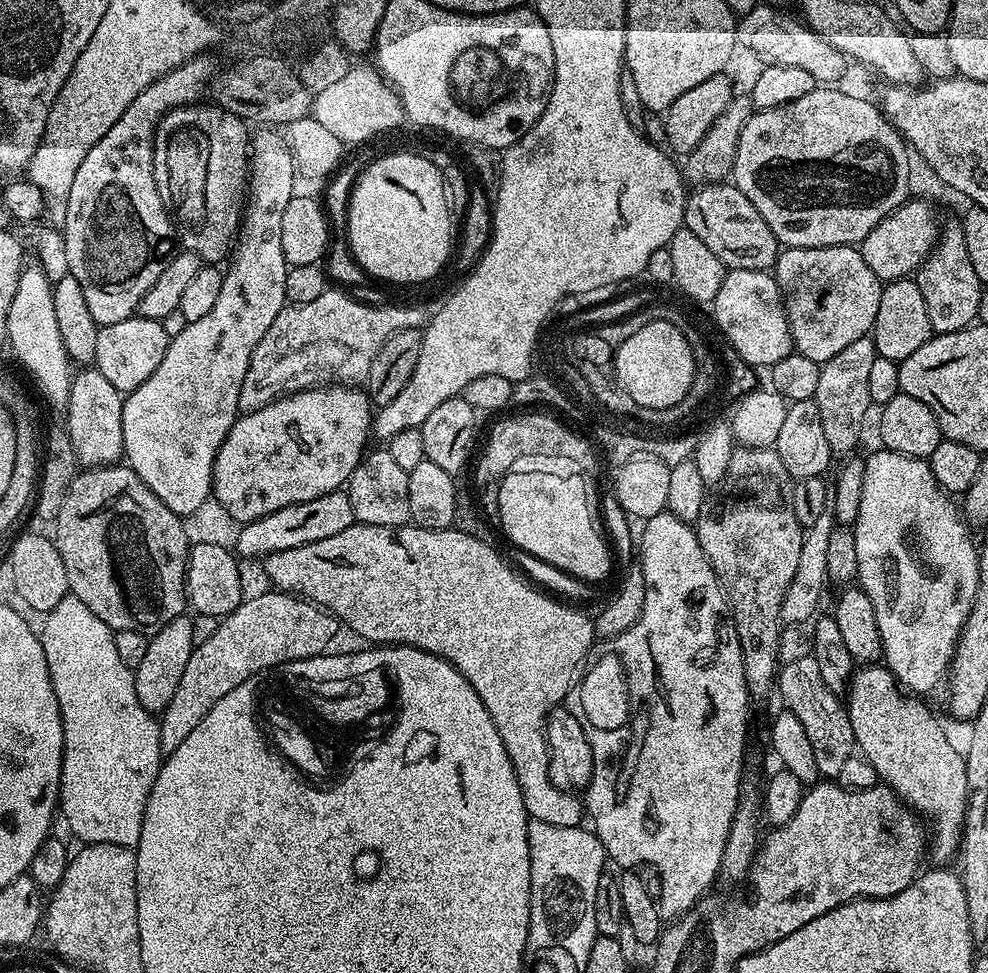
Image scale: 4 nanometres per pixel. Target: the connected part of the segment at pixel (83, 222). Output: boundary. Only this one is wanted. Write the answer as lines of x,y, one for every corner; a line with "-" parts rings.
201,54
187,60
182,66
170,70
165,76
159,76
153,84
146,86
146,90
142,90
142,94
130,102
125,113
86,154
74,176
68,200
64,204
62,247
68,263
68,275
78,278
82,294
86,294
86,306
90,306
90,314
94,314
94,322
98,326
122,322
137,315
146,290
154,286
177,251
176,226
162,202
162,194
158,194
158,182
154,182
152,147
156,141
156,124
169,108
195,104
205,99
214,79
214,67
208,58

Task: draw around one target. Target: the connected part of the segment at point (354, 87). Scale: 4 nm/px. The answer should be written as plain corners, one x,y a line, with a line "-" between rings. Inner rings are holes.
371,65
349,67
339,81
315,93
310,114
346,146
366,142
398,127
406,120
399,93

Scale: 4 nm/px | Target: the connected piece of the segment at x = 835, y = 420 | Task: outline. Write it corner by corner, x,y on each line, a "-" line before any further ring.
863,336
820,367
818,388
815,390
813,400
821,415
826,442
830,443
835,455
846,456
853,453
850,451
855,448
862,436
868,410
872,408
868,387
871,365
876,356
872,338

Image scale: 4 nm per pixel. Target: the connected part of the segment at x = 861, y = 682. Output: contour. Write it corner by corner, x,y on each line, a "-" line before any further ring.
864,666
859,669
853,675
851,684
848,685
846,689
846,707
848,709
848,717
850,718
850,726
854,730
854,734
856,735
855,747
857,749
860,748
864,751
864,756
866,759
872,763
872,768
877,772
879,779
883,781
883,783
887,784
889,788
892,789
893,792
896,793
897,796
900,797
901,801
911,811
917,814
923,814
925,812
926,815
929,816
930,819
933,820
932,824
932,832
930,828
930,856
933,856
934,859
937,860
937,865
944,866
948,859
951,858
952,855
956,856
958,849
962,844
962,837
964,835
964,816
968,813
968,774
966,772
966,766
964,765
966,756
963,751
960,752
958,749
952,745
952,740
950,737
944,733
944,728
942,725
936,721
936,716
931,712
930,709
927,708
926,705
923,704
923,699
917,698
915,695
906,694
905,689
902,687
899,680
896,679
895,674
887,668
886,666

